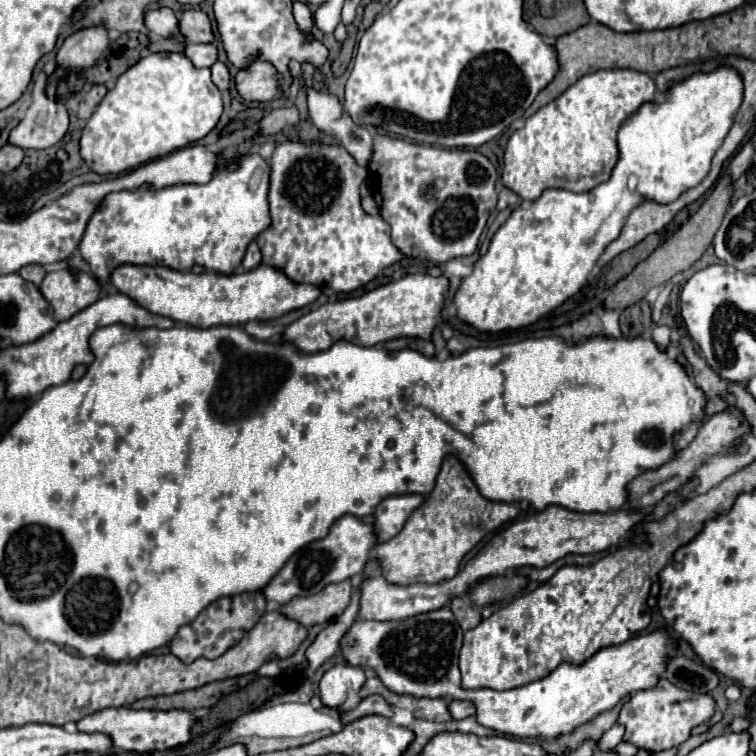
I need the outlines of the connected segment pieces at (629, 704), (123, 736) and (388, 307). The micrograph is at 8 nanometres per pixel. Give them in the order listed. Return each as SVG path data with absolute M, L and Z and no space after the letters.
M661 678L655 688L631 694L631 698L623 704L617 720L619 724L625 726L623 742L629 742L639 750L655 754L683 744L691 736L691 728L709 722L713 712L715 712L715 702L709 694L703 696L687 692L683 688L675 688L667 678Z
M127 706L119 708L105 708L93 712L77 722L79 732L87 734L107 734L113 740L115 748L129 750L129 752L153 752L153 750L167 750L173 746L180 746L191 740L191 728L196 719L187 710L133 710Z
M407 274L397 282L379 286L359 298L345 298L327 302L317 310L301 316L285 328L283 338L305 354L331 348L339 340L347 340L359 346L375 346L401 336L431 338L433 328L441 322L441 308L445 302L445 290L449 282L445 276L433 278L429 274Z

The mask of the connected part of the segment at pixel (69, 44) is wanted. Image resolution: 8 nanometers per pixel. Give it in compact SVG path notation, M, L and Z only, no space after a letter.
M103 26L87 28L71 34L57 52L57 66L85 70L95 66L101 52L107 48L107 30Z

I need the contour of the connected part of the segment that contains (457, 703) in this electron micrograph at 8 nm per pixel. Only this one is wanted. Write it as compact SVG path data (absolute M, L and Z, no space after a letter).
M453 700L453 702L449 702L449 714L453 720L463 720L463 718L475 714L475 706L467 700Z

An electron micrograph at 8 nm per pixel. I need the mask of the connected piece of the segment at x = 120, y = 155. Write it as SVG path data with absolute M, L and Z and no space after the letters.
M151 52L135 66L131 66L125 74L121 74L117 84L105 94L81 134L81 156L97 174L121 174L201 140L217 126L221 114L221 92L219 88L215 88L209 68L195 68L185 54Z

